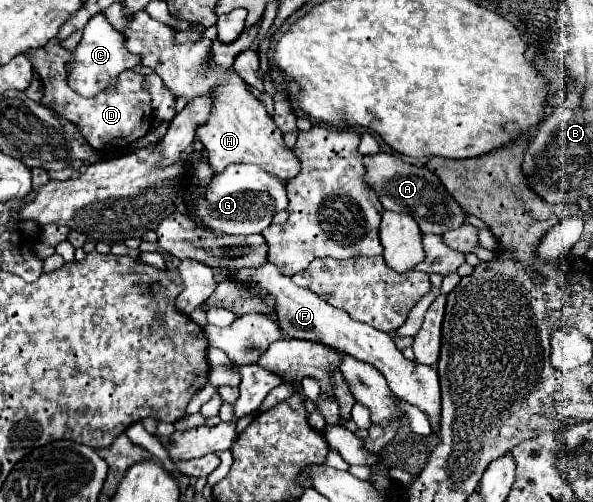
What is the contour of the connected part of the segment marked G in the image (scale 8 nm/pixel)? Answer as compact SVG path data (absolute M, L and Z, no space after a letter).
M242 163L228 165L222 173L218 173L212 179L212 189L208 189L204 197L206 201L200 203L200 209L196 209L196 213L204 217L204 225L226 235L262 233L272 223L272 217L288 207L286 189L278 177L258 165Z

